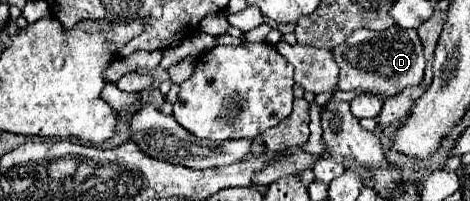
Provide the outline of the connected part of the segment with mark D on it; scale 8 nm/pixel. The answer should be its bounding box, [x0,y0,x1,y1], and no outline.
[331,25,425,97]

